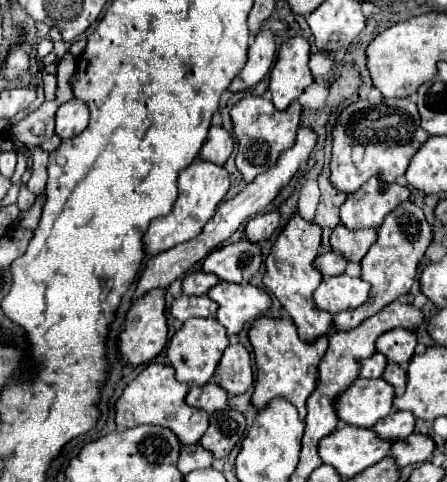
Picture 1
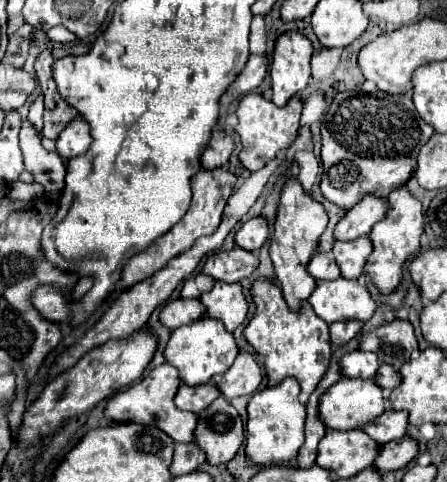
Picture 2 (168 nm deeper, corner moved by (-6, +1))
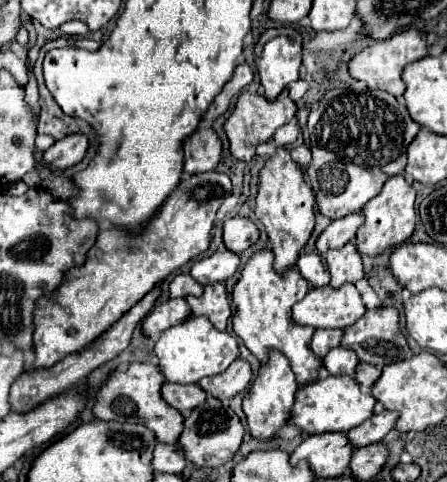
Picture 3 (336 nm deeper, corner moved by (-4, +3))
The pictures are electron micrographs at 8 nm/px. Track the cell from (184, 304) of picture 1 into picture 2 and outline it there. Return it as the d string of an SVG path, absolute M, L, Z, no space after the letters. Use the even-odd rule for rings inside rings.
M178 298L178 300L168 302L162 308L160 322L168 330L174 330L174 328L180 328L184 324L190 324L194 320L200 320L204 316L206 316L206 312L204 312L204 304L200 304L200 300L184 300L184 298Z

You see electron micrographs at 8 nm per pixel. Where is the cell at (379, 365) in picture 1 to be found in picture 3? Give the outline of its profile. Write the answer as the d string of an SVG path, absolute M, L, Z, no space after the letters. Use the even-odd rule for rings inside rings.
M342 346L332 348L326 358L324 358L324 366L330 374L348 374L354 376L356 374L356 366L358 366L358 356Z

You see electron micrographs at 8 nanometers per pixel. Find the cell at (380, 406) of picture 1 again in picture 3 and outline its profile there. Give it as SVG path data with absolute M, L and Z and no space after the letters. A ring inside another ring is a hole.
M328 376L324 380L312 382L302 386L296 392L296 402L292 408L292 418L298 428L306 430L308 434L322 434L322 432L350 432L354 426L362 424L374 414L374 396L364 394L360 384L350 376Z

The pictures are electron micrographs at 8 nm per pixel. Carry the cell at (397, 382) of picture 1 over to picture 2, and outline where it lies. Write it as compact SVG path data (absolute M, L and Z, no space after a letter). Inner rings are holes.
M382 364L380 366L380 370L376 372L376 384L384 390L384 396L388 396L398 384L400 384L400 374L392 368L392 366L388 366L388 364Z

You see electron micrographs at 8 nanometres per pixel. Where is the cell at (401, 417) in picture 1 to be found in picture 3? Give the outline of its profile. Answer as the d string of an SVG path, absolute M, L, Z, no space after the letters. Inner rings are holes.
M384 410L384 412L380 412L380 414L374 414L370 420L362 422L362 424L356 426L356 428L352 428L352 430L348 432L348 438L352 440L352 444L354 444L356 448L368 446L368 444L372 444L372 442L378 442L378 440L382 440L382 438L396 426L398 416L400 416L400 414L394 412L394 410Z

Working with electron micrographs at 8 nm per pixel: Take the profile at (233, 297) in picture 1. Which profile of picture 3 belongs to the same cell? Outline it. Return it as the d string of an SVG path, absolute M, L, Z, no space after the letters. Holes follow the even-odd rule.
M210 284L204 288L204 294L200 298L186 296L186 300L194 316L208 316L218 330L226 330L226 324L232 316L232 308L224 284Z

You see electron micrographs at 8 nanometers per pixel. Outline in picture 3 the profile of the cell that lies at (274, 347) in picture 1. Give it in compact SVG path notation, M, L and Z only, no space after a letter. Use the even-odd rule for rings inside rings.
M262 250L262 252L256 252L250 258L250 262L244 266L242 276L232 292L232 300L236 304L234 334L242 338L244 346L262 364L266 364L270 360L272 350L282 352L290 360L292 372L296 374L296 382L300 386L306 386L306 384L318 380L318 370L322 368L322 358L318 358L314 352L310 352L310 340L312 340L314 328L294 324L290 312L292 312L292 306L306 296L308 284L306 284L306 280L302 280L298 268L290 268L290 272L286 272L286 274L276 274L272 262L274 262L272 252Z

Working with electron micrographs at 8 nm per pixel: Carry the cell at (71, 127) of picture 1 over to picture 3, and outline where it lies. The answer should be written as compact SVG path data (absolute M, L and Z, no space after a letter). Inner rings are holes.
M68 134L44 152L44 160L52 170L64 170L78 164L88 150L88 138L84 134Z

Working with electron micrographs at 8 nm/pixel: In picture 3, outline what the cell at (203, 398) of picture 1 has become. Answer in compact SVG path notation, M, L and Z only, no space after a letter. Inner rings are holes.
M166 382L162 386L162 398L172 408L180 410L182 414L188 414L198 404L204 404L206 392L198 384L186 384L186 386L182 386L182 384L170 384L170 382Z

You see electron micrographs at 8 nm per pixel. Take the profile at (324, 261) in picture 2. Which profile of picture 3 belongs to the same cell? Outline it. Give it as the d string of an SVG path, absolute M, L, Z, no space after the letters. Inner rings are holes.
M302 254L298 258L298 270L304 276L304 280L310 286L326 286L330 284L330 272L326 268L326 262L320 254Z

